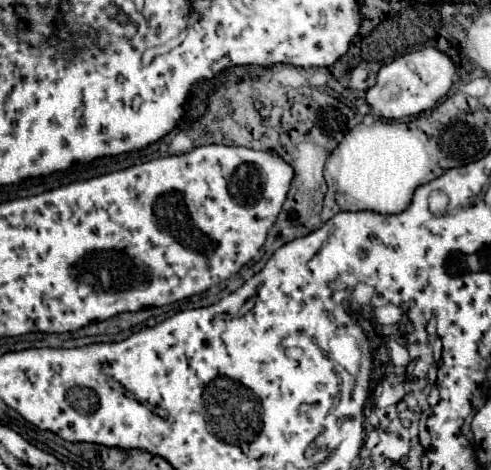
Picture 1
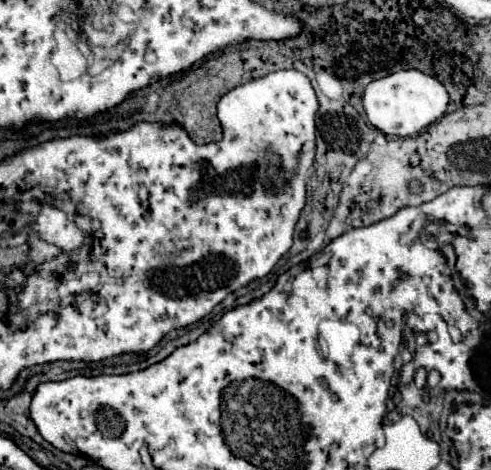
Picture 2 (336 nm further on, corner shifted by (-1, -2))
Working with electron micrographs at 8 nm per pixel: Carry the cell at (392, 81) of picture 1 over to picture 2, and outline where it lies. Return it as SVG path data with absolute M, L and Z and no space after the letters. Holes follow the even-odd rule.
M400 70L394 74L388 74L384 78L372 80L364 90L364 110L368 116L368 122L376 126L380 132L390 136L416 136L436 120L440 120L446 112L446 106L450 102L450 96L442 82L438 82L434 76L428 76L420 70Z

